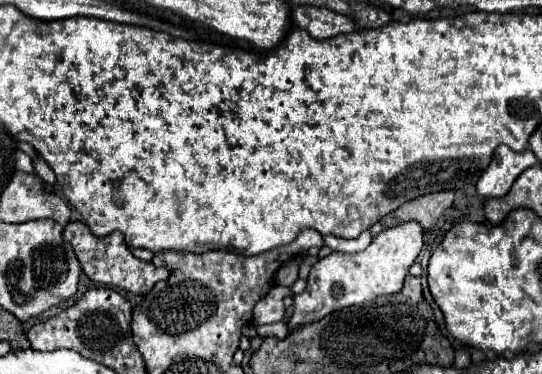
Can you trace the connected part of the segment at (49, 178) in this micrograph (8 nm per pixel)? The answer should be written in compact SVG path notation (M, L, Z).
M35 157L35 159L33 159L33 167L35 167L35 173L37 173L45 183L49 183L49 185L55 183L55 175L53 175L53 171L49 169L49 165L47 165L41 157Z

